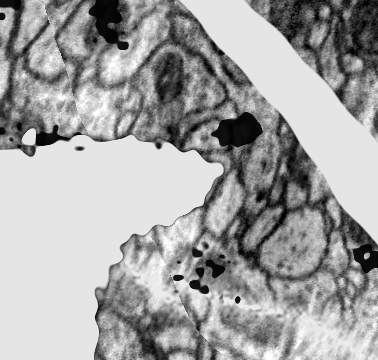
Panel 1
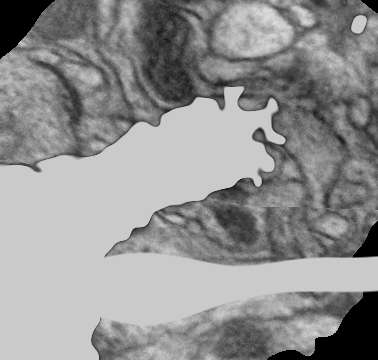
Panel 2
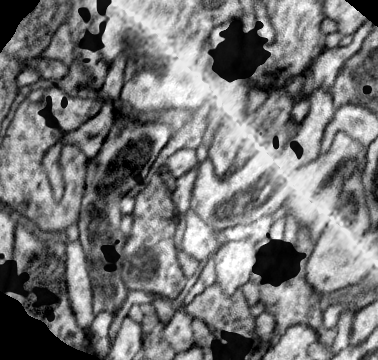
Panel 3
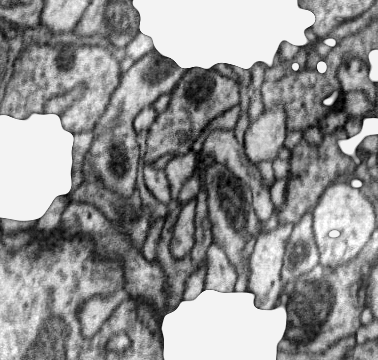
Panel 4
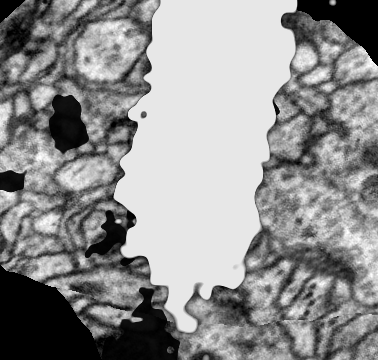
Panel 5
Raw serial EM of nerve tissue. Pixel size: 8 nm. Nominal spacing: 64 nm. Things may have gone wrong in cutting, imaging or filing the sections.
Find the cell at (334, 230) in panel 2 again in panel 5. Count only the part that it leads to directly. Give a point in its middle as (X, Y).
(37, 269)

